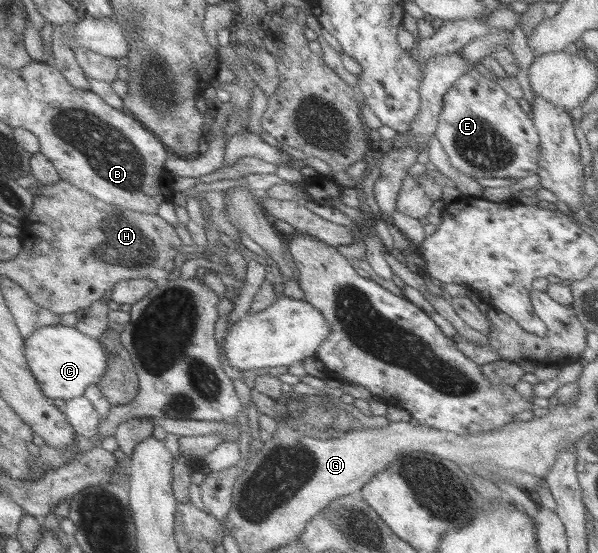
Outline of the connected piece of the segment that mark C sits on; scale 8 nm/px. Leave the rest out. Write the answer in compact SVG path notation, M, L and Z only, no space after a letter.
M51 326L40 327L30 333L23 340L23 355L27 362L27 367L35 378L41 393L49 400L55 399L71 399L79 397L84 389L96 381L104 374L107 365L107 356L103 346L96 340L79 333L75 328L67 326Z

